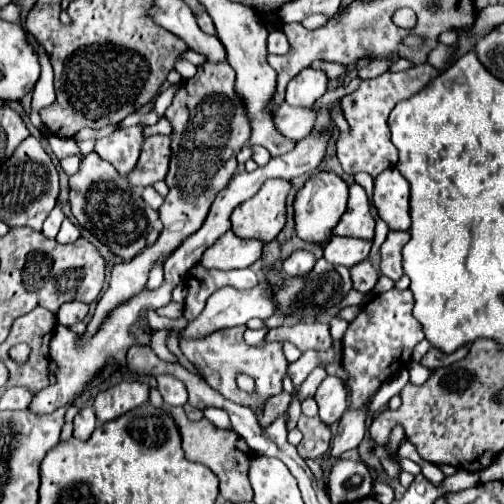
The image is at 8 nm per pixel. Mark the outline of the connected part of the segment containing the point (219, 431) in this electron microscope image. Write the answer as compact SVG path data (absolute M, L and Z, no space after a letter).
M151 388L149 390L149 402L153 408L169 414L177 428L179 428L179 434L181 434L181 442L183 442L183 450L185 450L185 456L187 460L191 462L199 462L199 464L205 464L207 468L211 468L217 476L219 476L219 493L225 500L231 498L231 500L239 500L239 502L251 502L253 500L253 490L251 490L251 484L249 484L249 476L247 476L247 470L249 470L249 462L253 458L253 454L245 454L245 450L241 450L237 446L239 442L239 434L235 434L235 430L223 430L223 428L217 428L215 424L211 424L207 418L199 420L199 422L193 422L185 416L183 408L177 408L177 406L167 406L159 394L157 388Z

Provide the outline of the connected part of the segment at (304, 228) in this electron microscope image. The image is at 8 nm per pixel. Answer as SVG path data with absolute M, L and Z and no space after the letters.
M319 172L313 174L305 186L295 196L295 232L305 242L315 242L319 246L325 246L331 236L333 228L339 224L341 216L347 210L347 184L333 172Z

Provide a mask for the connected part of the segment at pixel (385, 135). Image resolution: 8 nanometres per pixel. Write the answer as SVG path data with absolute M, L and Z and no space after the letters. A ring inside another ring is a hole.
M429 64L395 72L395 74L385 72L377 78L365 80L355 92L343 96L343 112L345 112L345 120L351 126L351 132L341 134L337 144L339 144L339 162L347 174L357 174L363 170L375 178L379 172L397 166L397 148L391 142L387 116L399 100L411 98L435 76L439 76L439 72Z

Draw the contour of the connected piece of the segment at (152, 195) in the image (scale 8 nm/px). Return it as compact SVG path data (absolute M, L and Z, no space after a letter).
M147 186L147 188L143 190L143 200L145 200L153 210L159 210L159 206L165 202L165 198L163 198L153 186Z

